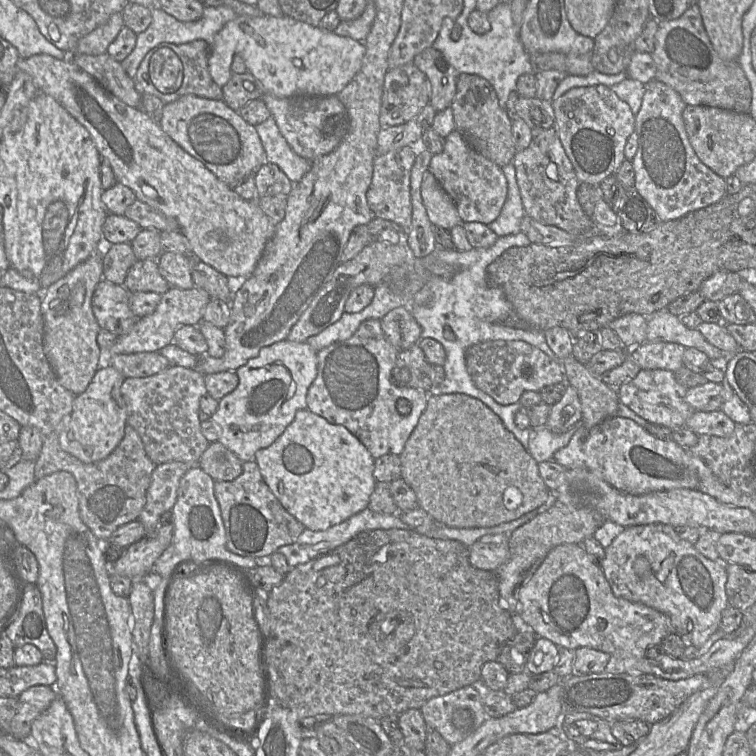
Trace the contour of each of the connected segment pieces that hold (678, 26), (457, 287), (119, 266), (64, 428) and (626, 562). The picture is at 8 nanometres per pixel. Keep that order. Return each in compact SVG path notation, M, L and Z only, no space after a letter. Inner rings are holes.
M697 4L689 7L679 18L658 24L655 48L651 53L656 67L655 80L674 89L687 105L749 112L751 88L744 71L737 61L725 61L716 53Z
M519 232L517 234L511 234L507 236L498 237L495 244L489 248L472 248L470 251L461 252L456 249L446 250L437 246L435 242L434 254L441 261L457 268L455 275L450 279L443 279L440 277L432 277L429 279L414 295L412 303L410 304L410 312L413 315L414 319L417 321L421 327L421 337L422 338L432 338L439 342L446 353L445 363L443 365L445 378L441 384L436 387L432 387L430 391L427 392L428 396L441 395L441 394L453 394L453 393L462 393L472 396L480 400L488 408L490 408L503 422L505 427L515 436L515 438L522 444L522 446L527 450L528 448L528 437L529 429L520 429L516 426L514 417L515 414L521 409L521 405L518 403L510 405L501 405L497 403L493 398L488 394L480 390L472 381L466 367L465 361L465 352L466 350L477 343L492 341L492 340L520 340L524 341L532 346L537 347L543 351L548 357L554 361L559 361L559 366L563 368L563 383L567 383L565 379L565 369L562 362L554 355L552 350L549 348L544 334L542 331L522 325L517 321L515 311L511 303L507 300L502 289L498 287L490 286L487 282L486 269L487 267L494 262L494 260L499 257L502 253L512 247L522 247L527 246L532 243L528 237ZM444 327L449 327L453 334L454 339L449 341L443 336Z
M115 243L103 257L103 279L123 285L131 266L138 261L130 243Z
M108 361L101 364L87 389L76 395L72 411L63 417L57 427L59 444L63 451L84 463L95 463L107 458L124 437L127 409L121 394L125 377Z
M664 524L620 529L605 548L605 557L599 566L616 597L643 604L667 615L676 631L674 634L678 634L685 645L701 649L718 635L721 614L728 607L725 564L706 558L685 540L674 540L661 529L661 525Z

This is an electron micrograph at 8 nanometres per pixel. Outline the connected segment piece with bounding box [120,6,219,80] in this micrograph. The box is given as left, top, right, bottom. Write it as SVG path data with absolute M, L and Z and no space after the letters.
M158 6L152 7L152 22L149 27L137 34L133 51L120 62L125 72L134 80L140 63L145 55L162 43L185 44L194 40L204 40L212 46L213 30L218 14L210 6L205 6L202 17L193 22L181 22Z

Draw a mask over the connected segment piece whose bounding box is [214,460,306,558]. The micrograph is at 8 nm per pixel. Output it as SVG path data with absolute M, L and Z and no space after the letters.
M255 460L245 462L242 474L235 480L216 481L214 490L225 525L226 547L234 554L270 557L279 547L294 543L306 529L272 493Z

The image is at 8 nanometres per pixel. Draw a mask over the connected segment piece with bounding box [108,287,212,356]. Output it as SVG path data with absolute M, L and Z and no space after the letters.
M170 287L161 295L161 300L152 314L140 317L129 333L117 336L114 344L109 348L110 356L136 352L156 352L173 343L174 333L180 326L198 326L203 322L203 315L211 296L203 289L193 287L188 290Z

